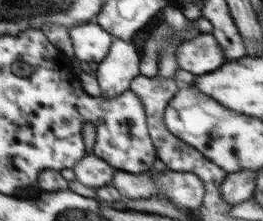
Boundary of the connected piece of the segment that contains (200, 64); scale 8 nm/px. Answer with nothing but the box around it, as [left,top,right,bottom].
[177,33,223,76]

